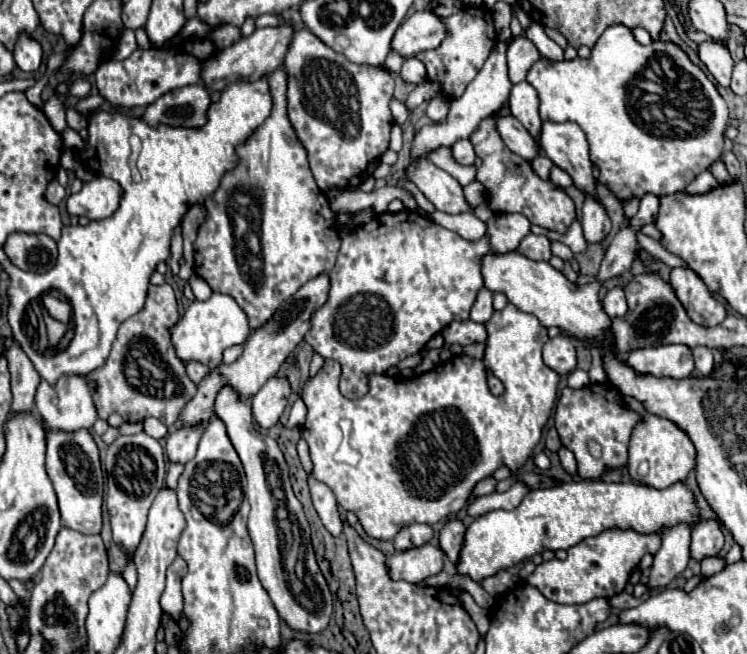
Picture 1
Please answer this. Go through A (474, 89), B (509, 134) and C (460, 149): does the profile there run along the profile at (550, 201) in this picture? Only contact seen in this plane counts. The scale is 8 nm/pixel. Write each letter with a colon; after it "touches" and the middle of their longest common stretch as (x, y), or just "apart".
A: touches (479, 124)
B: touches (506, 144)
C: touches (473, 147)

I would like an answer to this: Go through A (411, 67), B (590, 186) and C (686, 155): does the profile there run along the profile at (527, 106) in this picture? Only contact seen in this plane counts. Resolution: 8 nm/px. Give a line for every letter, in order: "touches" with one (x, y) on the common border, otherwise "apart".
A: apart
B: touches (540, 135)
C: touches (537, 97)

